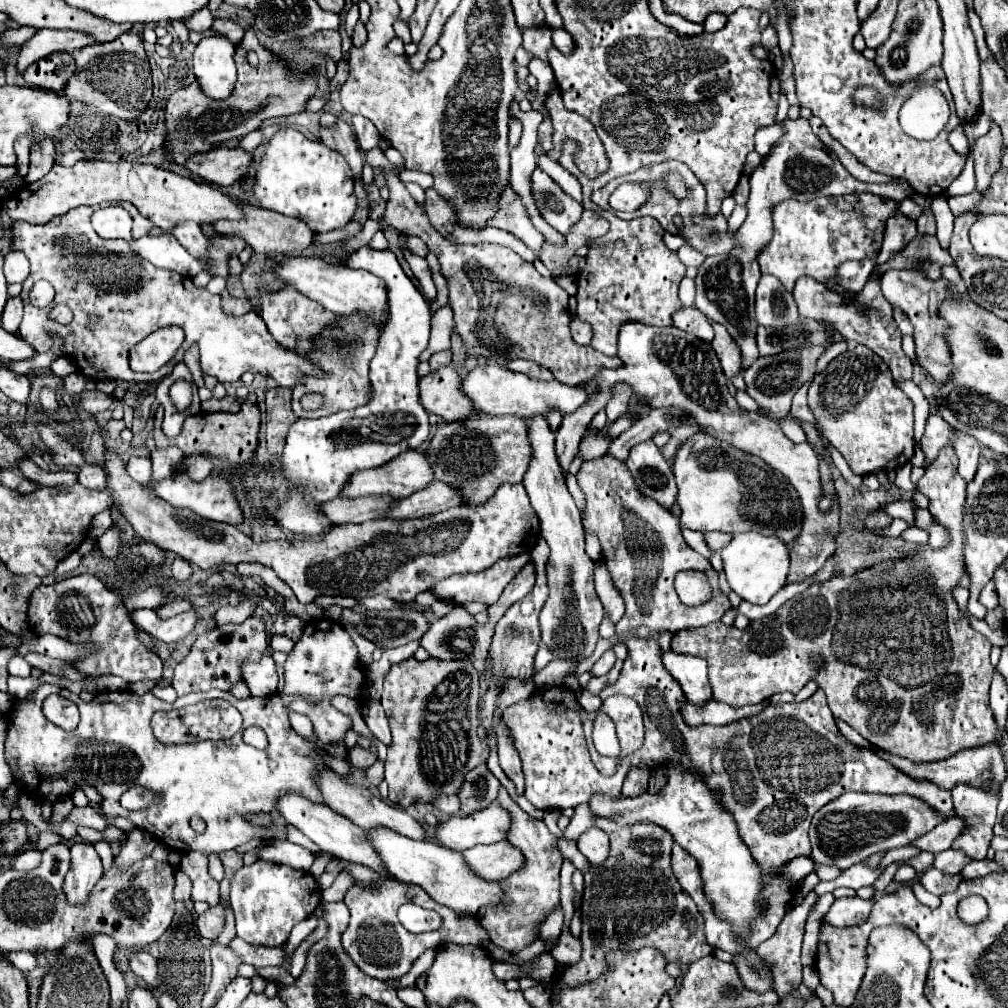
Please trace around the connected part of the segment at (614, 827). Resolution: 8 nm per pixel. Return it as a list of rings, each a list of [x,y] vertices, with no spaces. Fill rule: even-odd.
[[[578,805],[570,825],[564,831],[564,839],[574,839],[588,829],[600,827],[610,837],[610,857],[602,867],[590,869],[584,875],[582,893],[582,959],[562,975],[568,985],[598,979],[606,969],[604,953],[610,947],[626,947],[636,951],[642,947],[658,949],[666,963],[680,963],[680,977],[686,975],[692,961],[710,955],[712,947],[704,941],[704,919],[696,909],[696,903],[682,891],[670,869],[670,851],[674,837],[654,823],[636,823],[624,827],[608,817],[598,817],[588,805]]]

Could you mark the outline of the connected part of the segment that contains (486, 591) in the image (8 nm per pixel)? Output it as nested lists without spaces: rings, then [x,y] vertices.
[[[530,555],[500,559],[478,575],[452,575],[442,581],[436,581],[430,587],[430,591],[438,599],[450,605],[464,605],[472,601],[492,605],[502,595],[506,583],[510,583],[510,579],[518,573],[518,569],[522,569],[528,561],[530,561]]]

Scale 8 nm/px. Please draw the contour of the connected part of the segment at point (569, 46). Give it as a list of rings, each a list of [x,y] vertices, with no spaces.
[[[554,29],[552,31],[552,41],[554,41],[554,47],[560,51],[560,53],[570,53],[570,51],[574,51],[574,39],[572,39],[572,35],[568,33],[568,31],[564,31],[564,29]]]

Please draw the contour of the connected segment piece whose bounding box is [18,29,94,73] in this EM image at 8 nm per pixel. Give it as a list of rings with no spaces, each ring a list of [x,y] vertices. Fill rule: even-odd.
[[[38,29],[36,35],[22,45],[18,71],[22,73],[30,63],[54,53],[54,51],[76,51],[80,47],[92,45],[94,37],[82,31],[62,31],[62,29]]]

